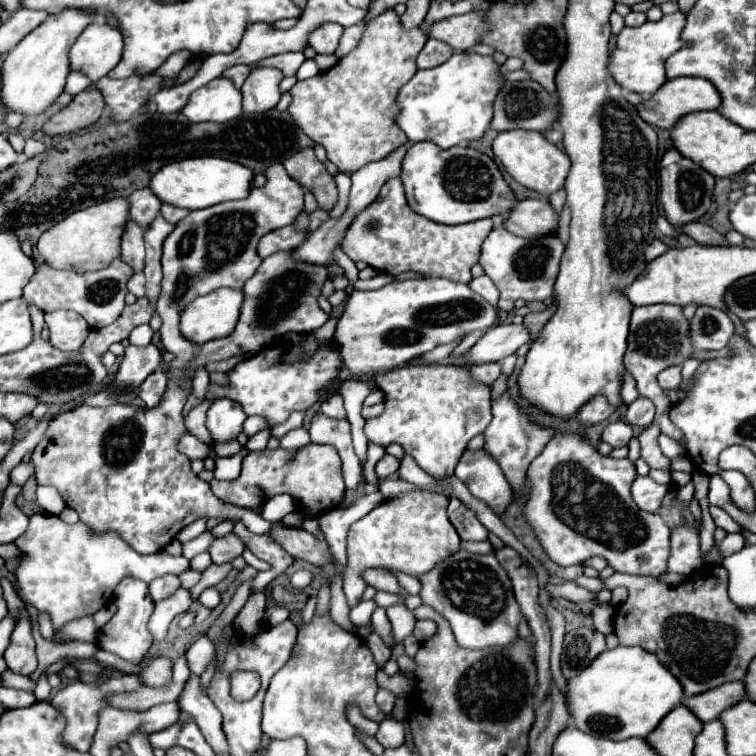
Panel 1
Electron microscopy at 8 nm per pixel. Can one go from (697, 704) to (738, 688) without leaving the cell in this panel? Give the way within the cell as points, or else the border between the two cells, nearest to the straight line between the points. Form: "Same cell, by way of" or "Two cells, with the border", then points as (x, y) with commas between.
Same cell, by way of (717, 698)

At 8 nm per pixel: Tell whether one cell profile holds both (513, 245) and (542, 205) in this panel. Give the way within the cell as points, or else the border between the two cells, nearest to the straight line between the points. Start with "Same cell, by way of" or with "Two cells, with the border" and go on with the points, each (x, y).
Two cells, with the border (503, 227), (515, 236), (528, 239), (540, 238), (556, 231)

